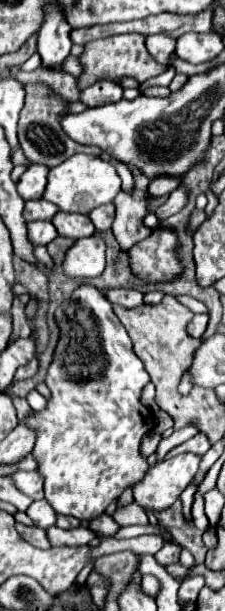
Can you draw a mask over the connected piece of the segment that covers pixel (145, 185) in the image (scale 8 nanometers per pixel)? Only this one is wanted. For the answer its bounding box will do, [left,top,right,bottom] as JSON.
[113,168,153,252]

